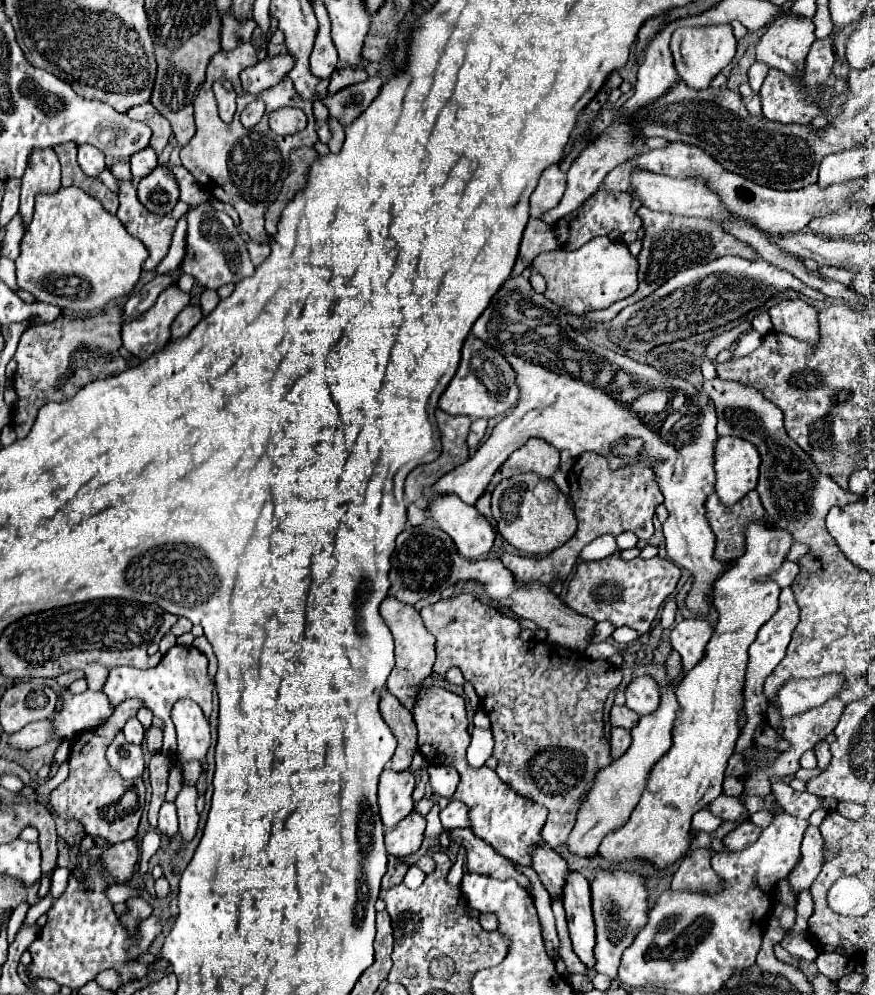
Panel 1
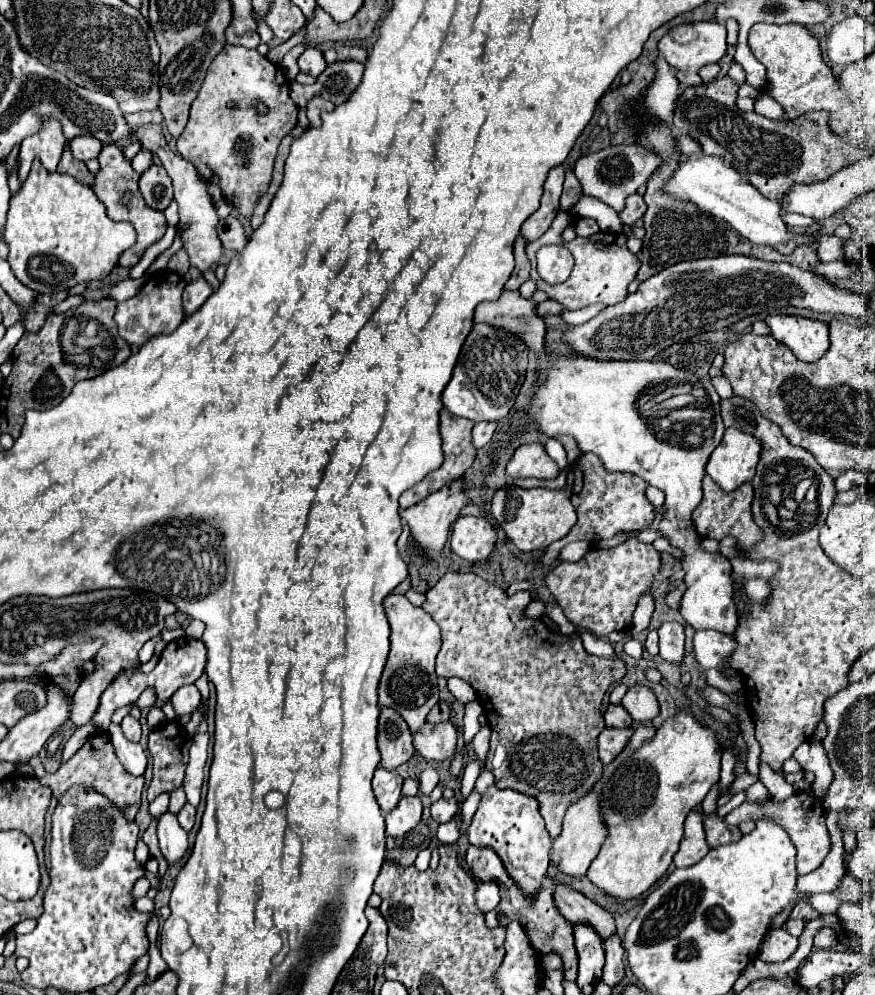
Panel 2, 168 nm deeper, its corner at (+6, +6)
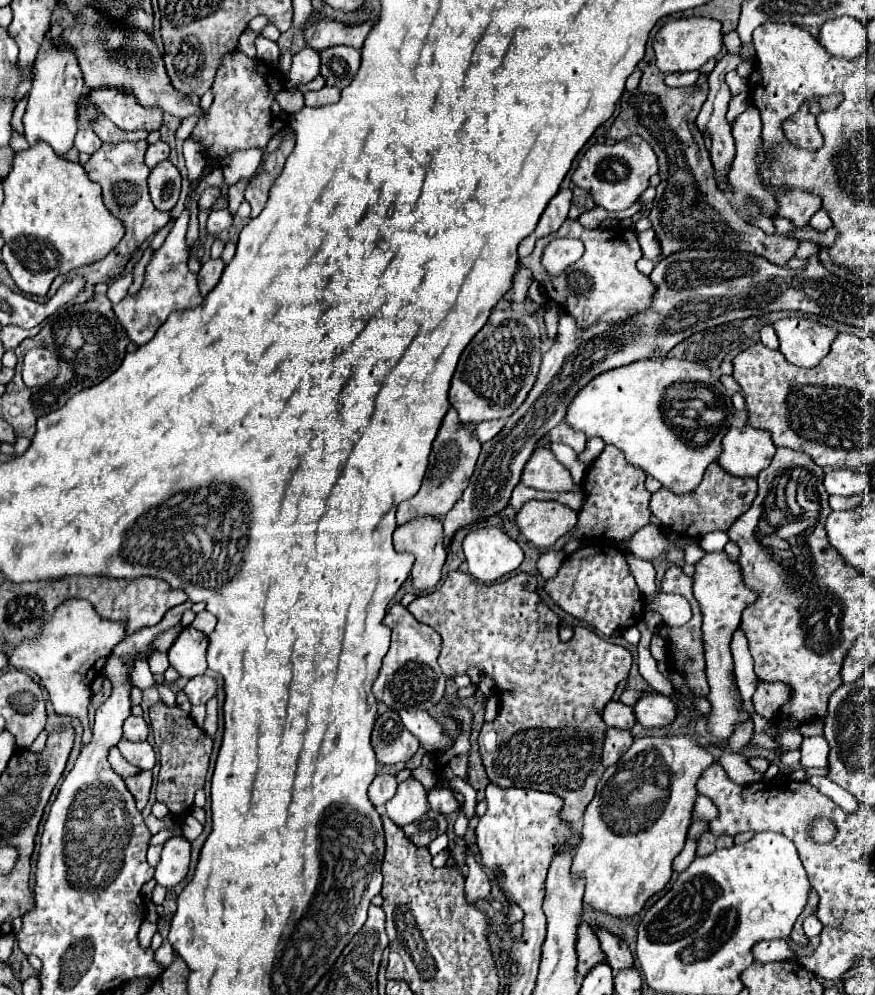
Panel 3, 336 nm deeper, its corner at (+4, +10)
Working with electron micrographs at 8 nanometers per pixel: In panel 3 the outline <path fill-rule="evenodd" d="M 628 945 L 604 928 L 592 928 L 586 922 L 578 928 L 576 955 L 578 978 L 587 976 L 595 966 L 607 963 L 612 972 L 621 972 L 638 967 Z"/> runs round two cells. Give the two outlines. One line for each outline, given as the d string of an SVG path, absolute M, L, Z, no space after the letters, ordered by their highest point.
M586 922L578 928L576 955L579 979L586 977L587 973L594 970L595 966L607 961L605 952L600 947L599 938L596 937L596 929L590 927Z
M604 928L596 929L596 937L599 938L600 947L607 957L606 963L611 966L612 972L616 973L638 967L625 941L612 935Z

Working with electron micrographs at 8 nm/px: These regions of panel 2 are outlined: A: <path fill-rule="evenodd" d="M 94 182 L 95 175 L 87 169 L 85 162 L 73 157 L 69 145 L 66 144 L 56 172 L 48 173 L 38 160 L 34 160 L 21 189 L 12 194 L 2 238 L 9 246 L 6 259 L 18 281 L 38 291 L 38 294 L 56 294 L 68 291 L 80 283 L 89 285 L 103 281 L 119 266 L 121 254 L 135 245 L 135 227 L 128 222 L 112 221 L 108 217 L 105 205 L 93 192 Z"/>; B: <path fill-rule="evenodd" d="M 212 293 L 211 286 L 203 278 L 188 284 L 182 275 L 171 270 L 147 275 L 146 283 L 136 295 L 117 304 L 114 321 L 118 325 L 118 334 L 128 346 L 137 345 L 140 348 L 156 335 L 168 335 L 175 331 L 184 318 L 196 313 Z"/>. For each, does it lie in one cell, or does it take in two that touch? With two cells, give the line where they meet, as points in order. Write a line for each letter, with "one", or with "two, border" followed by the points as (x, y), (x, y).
A: two, border (56, 172), (68, 174), (78, 182), (91, 187)
B: two, border (187, 283), (181, 293), (181, 307), (184, 317)

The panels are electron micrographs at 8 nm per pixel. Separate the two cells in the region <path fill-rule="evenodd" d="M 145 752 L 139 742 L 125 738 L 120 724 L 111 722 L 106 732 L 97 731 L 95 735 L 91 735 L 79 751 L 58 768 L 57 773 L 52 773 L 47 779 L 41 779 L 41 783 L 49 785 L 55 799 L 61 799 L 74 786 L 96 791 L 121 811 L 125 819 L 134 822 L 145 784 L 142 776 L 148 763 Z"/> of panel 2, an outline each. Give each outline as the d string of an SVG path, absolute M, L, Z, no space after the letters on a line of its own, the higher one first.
M111 722L106 732L108 732L109 739L114 747L117 760L121 762L125 771L135 776L144 775L143 772L146 770L148 759L141 744L125 738L120 724Z
M97 731L91 735L85 744L69 759L63 763L57 773L52 773L47 779L41 779L41 783L49 785L55 799L61 799L71 787L78 786L85 790L96 791L102 798L109 800L125 819L134 822L139 806L141 805L141 794L144 790L145 779L143 776L135 776L125 771L121 762L117 760L114 747L109 739L108 732Z

